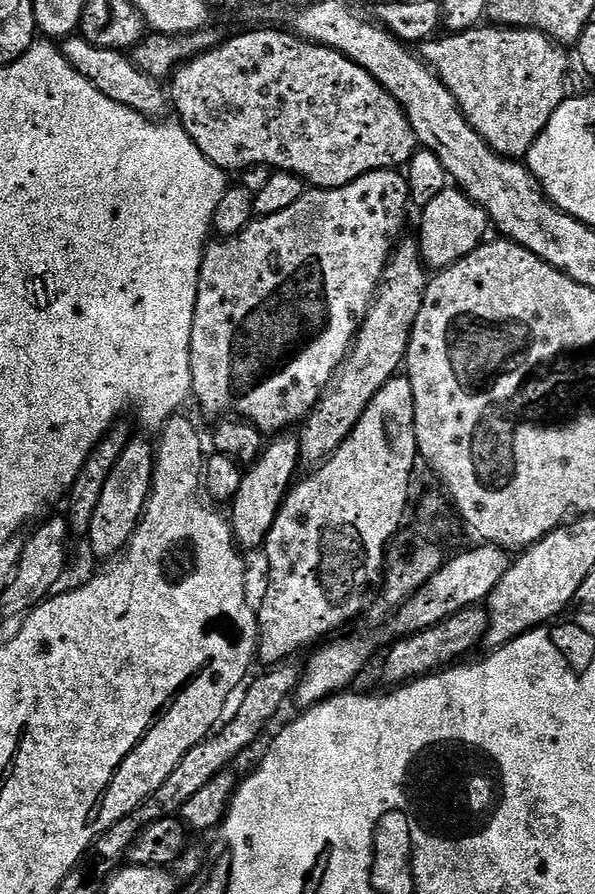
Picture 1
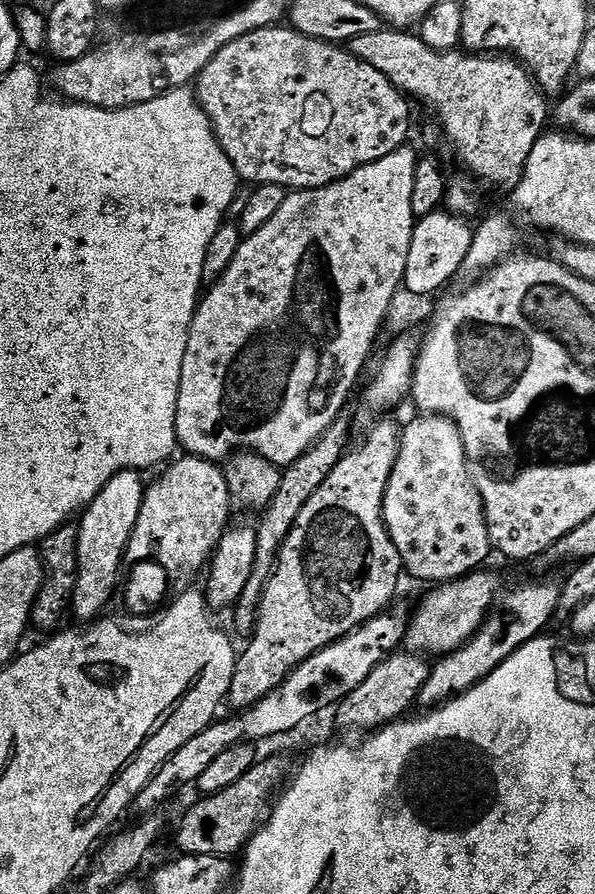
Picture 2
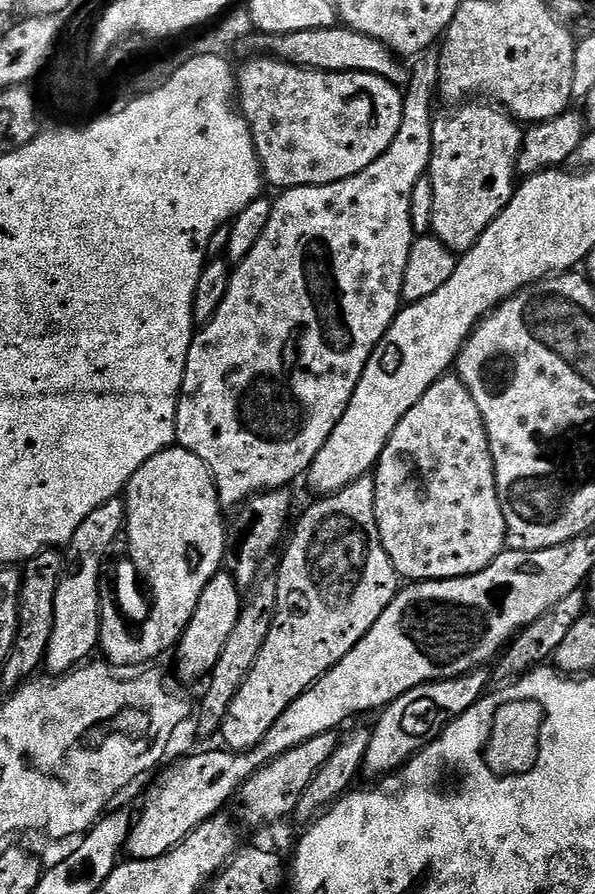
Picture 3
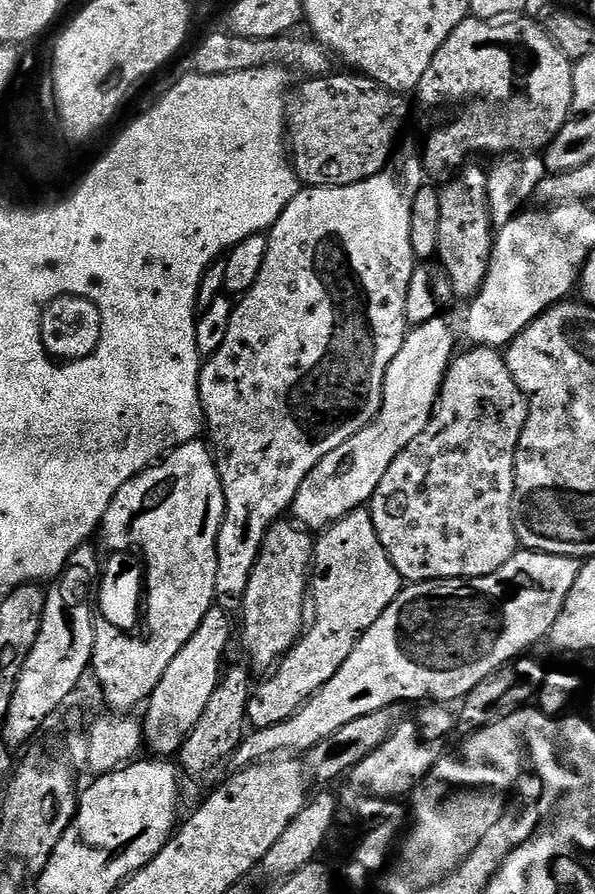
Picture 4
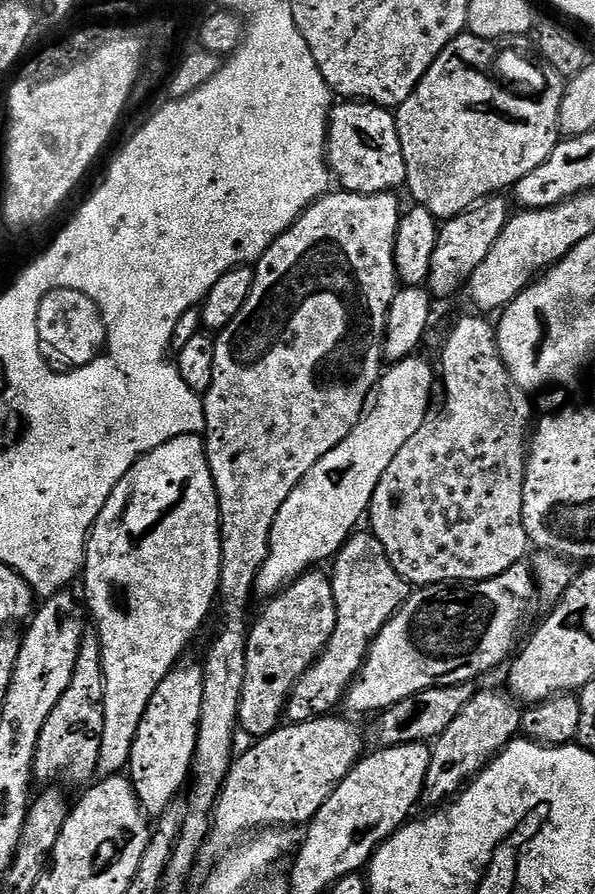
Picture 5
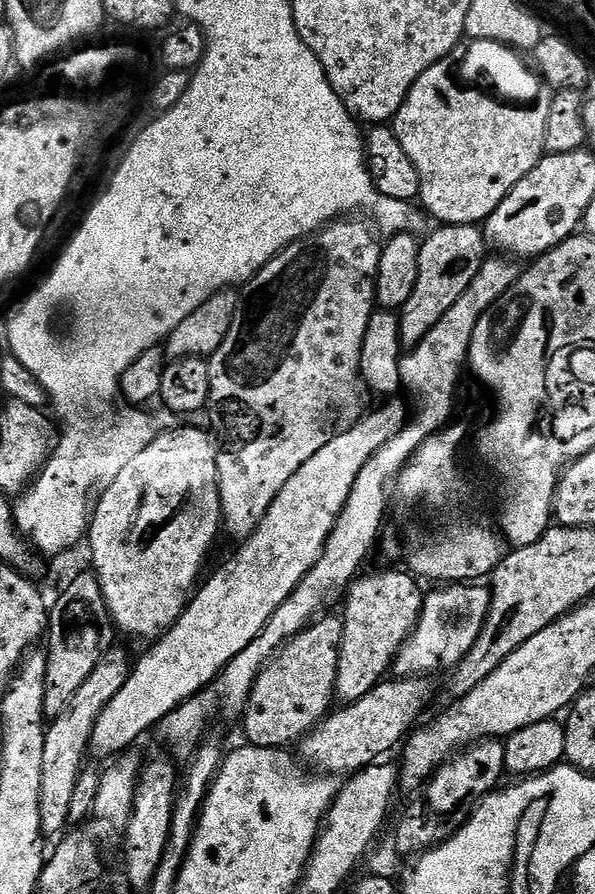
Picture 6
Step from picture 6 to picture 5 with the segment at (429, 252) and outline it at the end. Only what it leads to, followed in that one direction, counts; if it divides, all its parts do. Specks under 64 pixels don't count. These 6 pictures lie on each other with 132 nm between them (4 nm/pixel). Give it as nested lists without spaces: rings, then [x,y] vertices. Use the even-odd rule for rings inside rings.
[[[497,194],[487,196],[473,208],[468,208],[462,214],[453,216],[440,224],[438,242],[434,246],[434,258],[430,262],[427,289],[433,297],[452,296],[463,289],[471,281],[474,270],[482,266],[482,258],[494,250],[494,242],[498,242],[498,234],[508,225],[510,209],[507,195]]]

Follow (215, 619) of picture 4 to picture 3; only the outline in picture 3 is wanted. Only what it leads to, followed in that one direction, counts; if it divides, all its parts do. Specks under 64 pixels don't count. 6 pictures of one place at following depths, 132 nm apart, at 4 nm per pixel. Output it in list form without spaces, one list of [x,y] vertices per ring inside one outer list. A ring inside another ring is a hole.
[[[221,570],[206,582],[202,590],[202,598],[198,598],[198,606],[194,609],[194,618],[190,618],[190,626],[182,634],[178,647],[175,649],[176,668],[184,680],[200,680],[212,673],[218,658],[222,658],[222,649],[238,623],[238,614],[242,603],[242,589],[236,583],[231,571]]]

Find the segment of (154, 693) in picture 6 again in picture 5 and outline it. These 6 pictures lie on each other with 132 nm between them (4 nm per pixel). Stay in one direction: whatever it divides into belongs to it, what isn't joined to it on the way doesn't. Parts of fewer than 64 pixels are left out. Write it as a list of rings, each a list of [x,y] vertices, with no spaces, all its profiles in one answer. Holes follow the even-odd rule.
[[[415,354],[395,361],[389,367],[392,369],[381,375],[374,396],[376,408],[369,407],[358,426],[354,426],[330,454],[318,458],[302,482],[294,486],[290,498],[282,502],[282,510],[278,510],[278,518],[274,518],[268,557],[254,587],[264,598],[275,596],[302,573],[323,565],[320,564],[323,560],[331,561],[353,535],[355,524],[365,519],[372,506],[374,490],[382,474],[386,474],[386,466],[394,462],[394,454],[418,434],[422,422],[430,415],[428,403],[432,400],[434,368],[422,357]]]

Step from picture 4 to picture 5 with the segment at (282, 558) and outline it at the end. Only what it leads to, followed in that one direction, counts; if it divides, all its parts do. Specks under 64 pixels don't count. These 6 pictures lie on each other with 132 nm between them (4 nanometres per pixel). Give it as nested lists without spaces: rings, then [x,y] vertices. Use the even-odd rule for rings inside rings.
[[[309,570],[300,575],[296,580],[286,588],[281,588],[275,596],[267,601],[268,604],[260,612],[260,617],[251,621],[248,629],[248,641],[246,642],[246,682],[242,682],[242,698],[240,699],[240,722],[239,727],[244,728],[252,735],[252,738],[269,736],[275,728],[281,727],[284,708],[288,704],[288,695],[292,693],[292,688],[298,682],[298,678],[302,674],[306,674],[306,670],[317,660],[324,652],[324,647],[330,642],[330,634],[334,634],[334,626],[336,625],[336,603],[334,602],[334,594],[332,593],[332,581],[327,571],[324,570]]]

